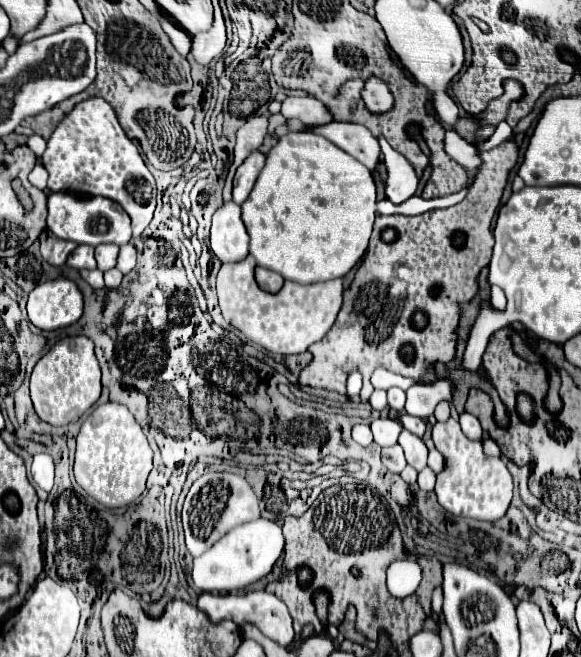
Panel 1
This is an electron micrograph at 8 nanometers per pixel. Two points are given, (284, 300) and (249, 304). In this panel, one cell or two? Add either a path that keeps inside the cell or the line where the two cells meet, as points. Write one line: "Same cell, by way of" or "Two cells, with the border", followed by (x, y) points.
Same cell, by way of (266, 300)

